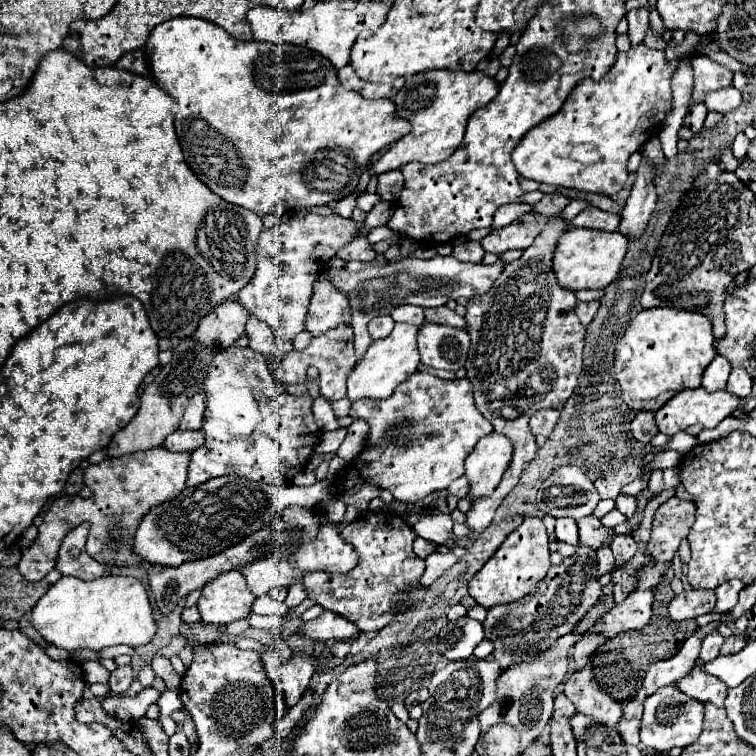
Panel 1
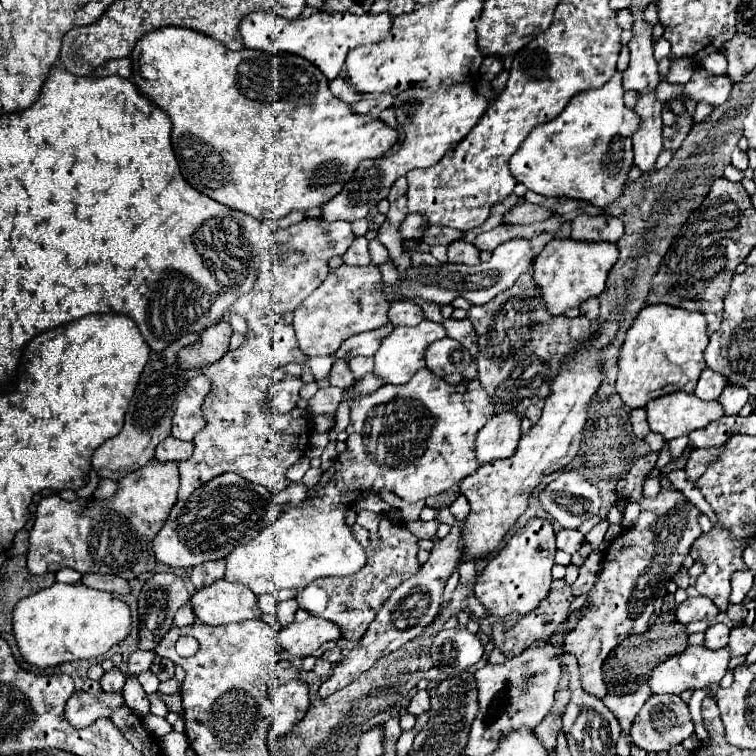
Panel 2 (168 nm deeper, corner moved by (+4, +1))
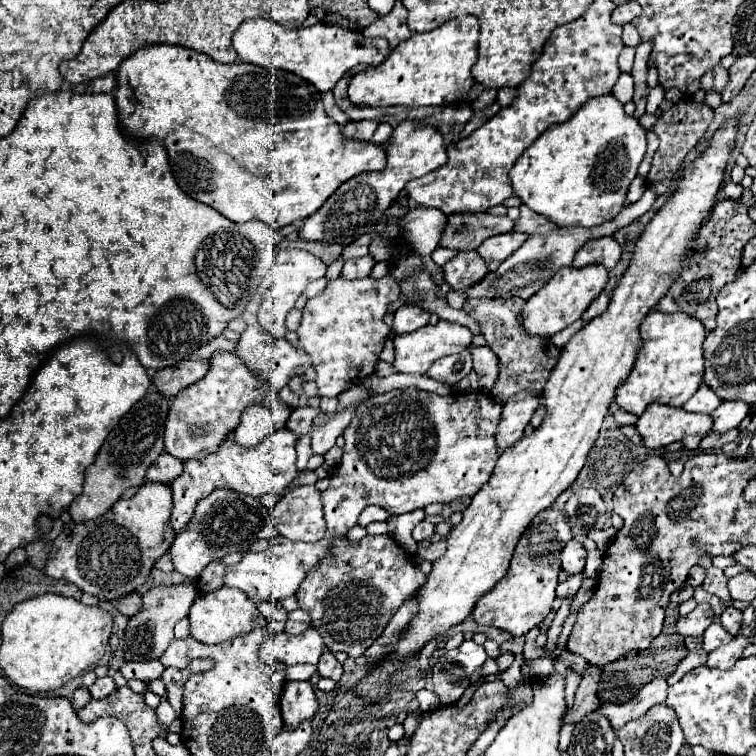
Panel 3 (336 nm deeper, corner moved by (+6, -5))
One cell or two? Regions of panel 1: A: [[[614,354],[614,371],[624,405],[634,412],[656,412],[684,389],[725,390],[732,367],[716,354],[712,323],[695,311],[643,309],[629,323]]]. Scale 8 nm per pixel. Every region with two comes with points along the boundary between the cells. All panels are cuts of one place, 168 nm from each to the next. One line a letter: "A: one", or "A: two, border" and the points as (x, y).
A: two, border (716, 354), (701, 373), (701, 387)

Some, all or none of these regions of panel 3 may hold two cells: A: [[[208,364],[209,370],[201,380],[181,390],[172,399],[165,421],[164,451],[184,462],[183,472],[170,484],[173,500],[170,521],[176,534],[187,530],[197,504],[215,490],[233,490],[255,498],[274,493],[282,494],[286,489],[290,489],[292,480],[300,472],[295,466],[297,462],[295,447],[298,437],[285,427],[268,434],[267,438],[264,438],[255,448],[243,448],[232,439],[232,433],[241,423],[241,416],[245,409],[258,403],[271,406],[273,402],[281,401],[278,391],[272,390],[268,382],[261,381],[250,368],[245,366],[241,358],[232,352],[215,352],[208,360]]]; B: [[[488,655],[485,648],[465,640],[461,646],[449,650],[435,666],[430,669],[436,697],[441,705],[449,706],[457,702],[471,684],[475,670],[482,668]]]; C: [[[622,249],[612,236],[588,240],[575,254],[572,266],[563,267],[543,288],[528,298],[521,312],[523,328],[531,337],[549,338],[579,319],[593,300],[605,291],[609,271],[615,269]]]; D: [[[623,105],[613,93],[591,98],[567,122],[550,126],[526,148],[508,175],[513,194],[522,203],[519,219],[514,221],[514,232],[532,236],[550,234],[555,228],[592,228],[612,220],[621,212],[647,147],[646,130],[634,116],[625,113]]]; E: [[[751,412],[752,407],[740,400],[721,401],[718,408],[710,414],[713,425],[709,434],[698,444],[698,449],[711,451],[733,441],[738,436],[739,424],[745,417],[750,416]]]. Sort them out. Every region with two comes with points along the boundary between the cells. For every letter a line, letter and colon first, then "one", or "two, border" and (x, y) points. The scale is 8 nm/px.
A: two, border (231, 435), (212, 453), (197, 459), (189, 459), (184, 463)
B: one
C: two, border (572, 266), (578, 268), (585, 265), (601, 264), (608, 271)
D: two, border (522, 205), (526, 205), (543, 215), (557, 227)
E: two, border (737, 429), (731, 428), (726, 432), (709, 434)

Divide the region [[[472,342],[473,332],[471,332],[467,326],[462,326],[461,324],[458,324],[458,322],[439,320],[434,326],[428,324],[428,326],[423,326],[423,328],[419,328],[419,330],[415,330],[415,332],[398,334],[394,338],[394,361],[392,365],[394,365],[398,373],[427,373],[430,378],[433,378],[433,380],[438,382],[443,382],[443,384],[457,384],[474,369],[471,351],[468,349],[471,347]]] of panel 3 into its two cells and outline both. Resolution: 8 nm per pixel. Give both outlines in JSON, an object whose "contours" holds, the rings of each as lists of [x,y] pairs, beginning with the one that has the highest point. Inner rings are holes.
{"contours":[[[[439,320],[434,326],[428,324],[415,332],[398,334],[394,338],[394,365],[398,373],[425,374],[436,360],[451,354],[458,354],[471,347],[473,332],[458,322]]],[[[466,349],[458,354],[451,354],[436,360],[427,371],[427,375],[435,381],[451,385],[463,380],[473,369],[471,351]]]]}

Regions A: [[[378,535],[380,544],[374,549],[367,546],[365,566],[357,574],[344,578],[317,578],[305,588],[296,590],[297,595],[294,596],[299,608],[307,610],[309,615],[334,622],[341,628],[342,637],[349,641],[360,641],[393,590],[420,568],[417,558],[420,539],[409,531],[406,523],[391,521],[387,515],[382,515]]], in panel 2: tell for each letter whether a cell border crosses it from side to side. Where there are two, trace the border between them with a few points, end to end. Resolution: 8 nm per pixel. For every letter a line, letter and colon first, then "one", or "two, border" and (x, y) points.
A: one

